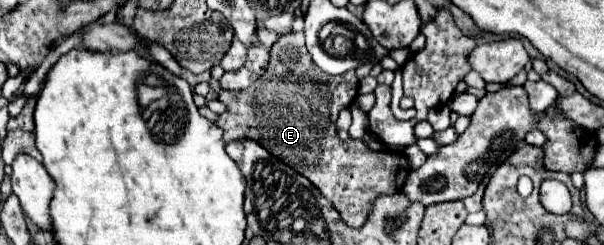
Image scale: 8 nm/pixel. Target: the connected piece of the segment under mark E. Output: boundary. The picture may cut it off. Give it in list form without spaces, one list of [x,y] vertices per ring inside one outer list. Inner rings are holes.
[[[288,33],[272,45],[268,69],[256,83],[242,91],[220,91],[218,101],[226,105],[226,111],[218,115],[214,125],[224,129],[226,143],[252,139],[264,145],[282,163],[310,179],[332,201],[348,227],[362,227],[376,197],[392,195],[398,185],[402,189],[408,161],[402,153],[372,151],[362,141],[342,141],[336,135],[338,113],[350,107],[356,95],[358,77],[354,71],[336,77],[320,71],[304,45],[304,33]]]

